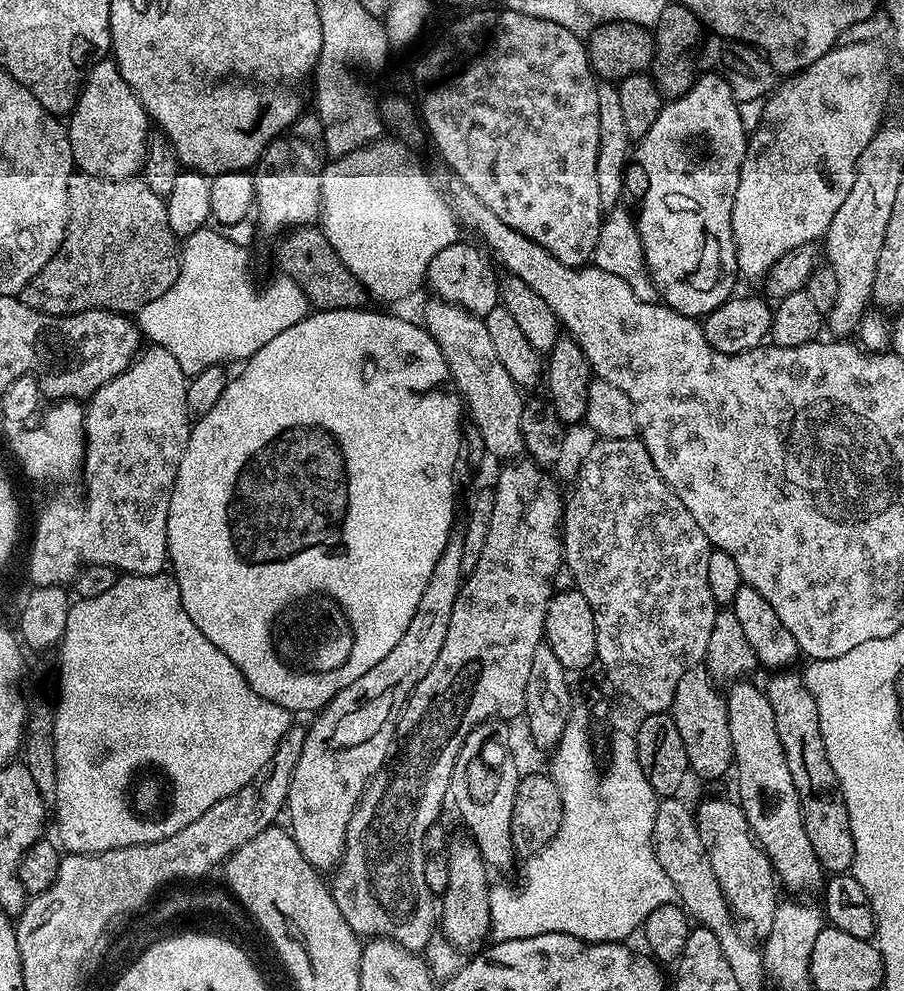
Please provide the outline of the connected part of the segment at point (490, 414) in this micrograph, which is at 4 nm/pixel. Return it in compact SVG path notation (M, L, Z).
M439 298L429 299L429 304L424 308L424 320L422 327L429 332L438 342L442 350L442 358L446 358L446 366L452 375L452 383L460 394L461 401L466 405L466 410L471 414L470 420L478 426L478 431L482 434L485 443L485 450L489 457L497 456L500 462L511 462L524 452L524 435L522 434L522 410L526 403L522 395L520 385L506 374L506 366L502 366L498 354L494 351L494 346L487 332L483 319L473 312L467 312L462 306L451 304Z

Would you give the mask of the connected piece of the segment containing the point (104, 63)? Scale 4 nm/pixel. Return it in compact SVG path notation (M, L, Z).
M115 59L99 60L88 69L88 74L80 89L80 96L76 100L76 106L70 113L70 119L72 121L67 121L66 124L68 141L72 151L73 165L79 171L91 176L101 176L107 180L126 180L135 177L143 169L144 155L150 143L150 135L148 136L150 117L138 102L134 90L130 90L126 78L122 78Z

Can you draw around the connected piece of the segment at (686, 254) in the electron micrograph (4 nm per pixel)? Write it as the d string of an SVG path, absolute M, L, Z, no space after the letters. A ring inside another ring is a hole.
M715 74L697 75L695 84L686 94L669 99L661 108L658 118L654 118L654 126L646 130L641 140L635 141L630 152L630 159L627 168L624 169L624 186L636 200L640 200L640 213L635 213L636 229L642 238L642 250L646 258L646 266L650 278L654 282L659 299L667 304L669 308L680 312L684 316L703 318L709 312L713 312L718 306L732 299L737 291L736 280L738 281L738 269L736 267L736 243L734 242L734 230L732 229L732 211L734 210L734 198L738 190L738 180L742 174L742 162L746 158L748 149L749 133L745 132L741 115L738 114L738 101L730 90L730 86L724 81L723 76Z

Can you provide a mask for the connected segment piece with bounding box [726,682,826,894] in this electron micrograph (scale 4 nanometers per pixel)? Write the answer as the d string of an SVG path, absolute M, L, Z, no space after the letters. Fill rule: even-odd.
M737 682L727 689L726 699L728 702L728 721L730 722L730 738L732 739L732 763L734 765L734 776L736 772L736 788L740 791L738 795L738 803L742 811L746 814L746 822L750 826L753 836L756 838L757 844L760 849L768 855L768 861L772 864L772 870L776 874L776 879L781 885L784 884L789 888L789 893L792 894L804 894L800 892L816 892L821 891L822 885L826 880L826 873L823 868L820 867L818 858L814 854L814 846L810 846L810 838L806 834L806 826L804 825L804 816L800 812L800 799L798 798L798 790L794 786L792 781L792 775L790 774L790 766L786 766L786 754L782 750L782 742L778 738L778 730L774 726L774 706L770 706L768 697L763 687L755 688L754 685L748 684L752 682Z

